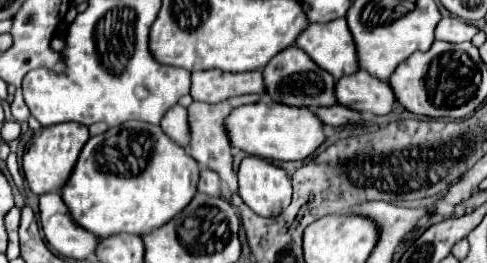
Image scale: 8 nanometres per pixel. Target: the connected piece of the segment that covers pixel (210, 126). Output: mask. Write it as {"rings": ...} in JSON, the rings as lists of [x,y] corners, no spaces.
{"rings":[[[247,94],[247,96],[239,96],[239,98],[229,98],[223,100],[219,104],[207,104],[207,102],[193,102],[187,108],[187,120],[189,120],[189,130],[191,130],[191,140],[189,140],[189,150],[191,156],[199,162],[199,166],[211,168],[215,170],[227,184],[231,192],[237,192],[237,184],[235,184],[235,172],[233,172],[233,156],[231,156],[231,144],[227,140],[227,134],[221,130],[223,120],[227,118],[227,114],[241,106],[241,104],[253,104],[259,102],[259,94]]]}

